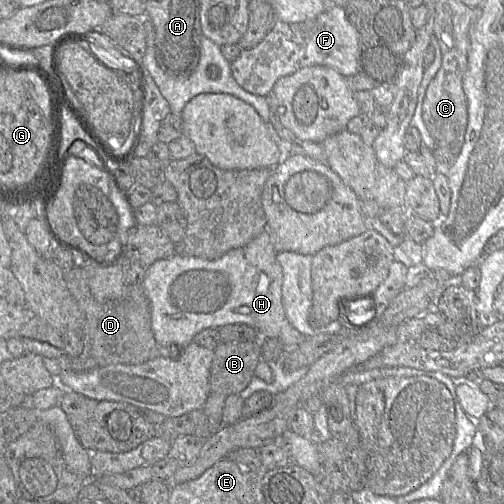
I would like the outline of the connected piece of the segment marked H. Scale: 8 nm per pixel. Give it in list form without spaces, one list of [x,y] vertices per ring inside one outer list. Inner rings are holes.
[[[265,229],[248,244],[232,249],[214,260],[174,255],[155,261],[147,267],[142,286],[150,302],[152,330],[156,341],[163,346],[185,348],[196,334],[206,328],[247,324],[265,338],[277,338],[284,348],[301,344],[307,337],[296,330],[286,317],[282,303],[283,271],[276,254],[271,235]]]

